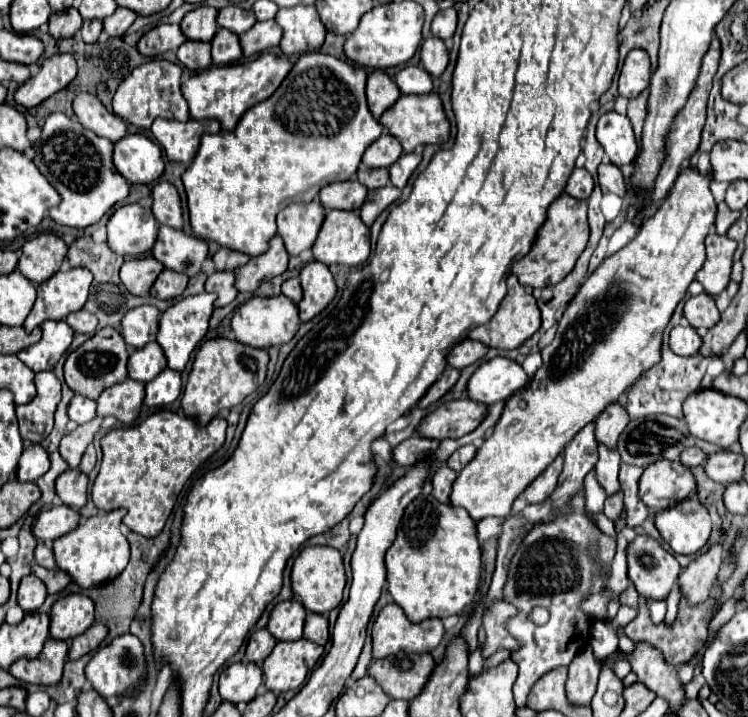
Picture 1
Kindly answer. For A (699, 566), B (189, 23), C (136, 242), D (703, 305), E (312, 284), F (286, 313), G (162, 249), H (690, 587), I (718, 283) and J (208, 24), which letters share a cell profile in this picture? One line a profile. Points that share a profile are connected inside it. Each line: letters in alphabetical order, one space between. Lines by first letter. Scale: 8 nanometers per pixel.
A H
B J
C
D
E
F
G
I

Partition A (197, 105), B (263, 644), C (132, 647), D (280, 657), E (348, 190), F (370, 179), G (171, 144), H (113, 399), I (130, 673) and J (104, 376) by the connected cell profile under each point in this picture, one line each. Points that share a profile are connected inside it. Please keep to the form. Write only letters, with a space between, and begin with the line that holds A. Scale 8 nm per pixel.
A
B
C I
D
E
F
G
H
J

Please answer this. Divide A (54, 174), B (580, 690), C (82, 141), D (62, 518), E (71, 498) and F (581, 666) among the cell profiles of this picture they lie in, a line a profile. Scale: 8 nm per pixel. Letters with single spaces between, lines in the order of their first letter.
A C
B F
D
E

